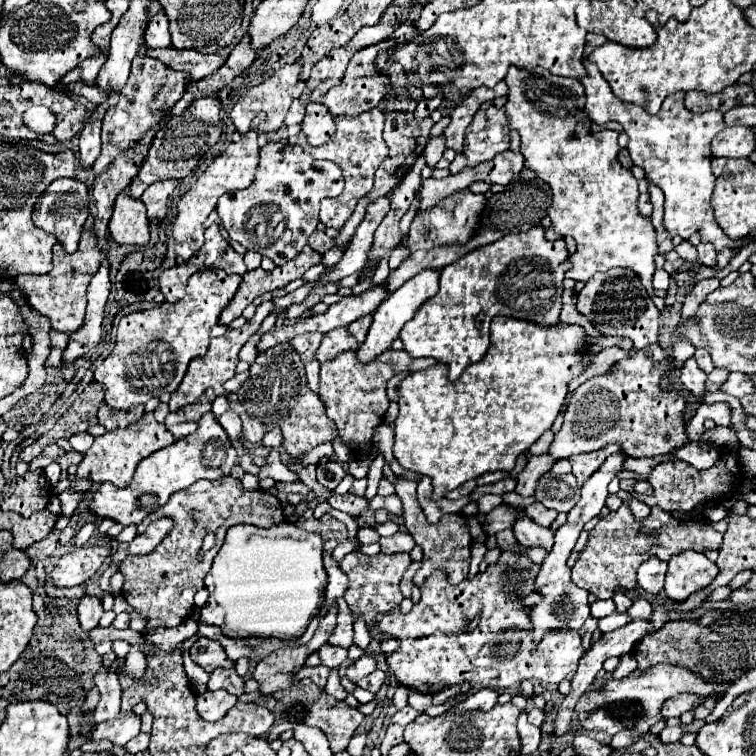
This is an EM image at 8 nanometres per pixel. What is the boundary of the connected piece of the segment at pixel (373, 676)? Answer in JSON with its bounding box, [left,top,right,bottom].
[358,669,386,693]

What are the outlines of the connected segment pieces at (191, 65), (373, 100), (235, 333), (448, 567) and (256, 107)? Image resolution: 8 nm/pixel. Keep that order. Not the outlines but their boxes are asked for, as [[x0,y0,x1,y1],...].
[[146,47,226,83],[324,39,392,115],[170,301,274,411],[396,477,472,585],[240,63,306,133]]

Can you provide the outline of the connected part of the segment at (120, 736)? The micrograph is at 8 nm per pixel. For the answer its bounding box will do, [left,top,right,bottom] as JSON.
[90,713,140,745]

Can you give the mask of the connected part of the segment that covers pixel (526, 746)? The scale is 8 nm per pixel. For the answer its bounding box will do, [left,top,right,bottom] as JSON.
[518,711,540,755]

